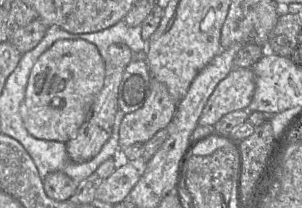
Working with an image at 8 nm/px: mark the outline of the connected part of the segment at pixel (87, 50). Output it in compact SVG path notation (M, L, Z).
M61 39L33 65L22 104L22 119L28 133L37 138L66 143L83 124L101 91L105 63L98 48L84 39Z

